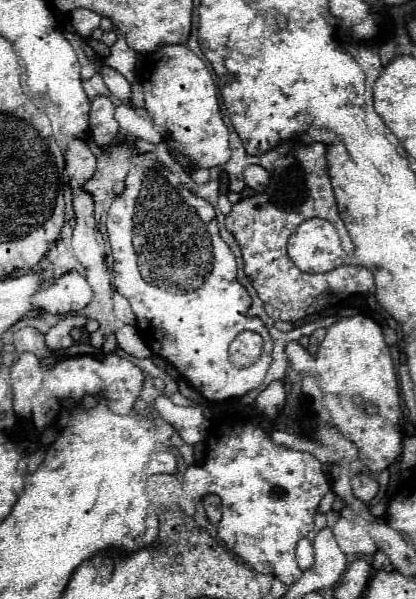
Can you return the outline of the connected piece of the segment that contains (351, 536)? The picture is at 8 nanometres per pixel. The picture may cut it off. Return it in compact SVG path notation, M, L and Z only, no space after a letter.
M340 519L334 527L332 527L336 541L340 545L340 549L346 555L374 555L378 551L378 545L374 545L374 539L370 537L366 525L362 523L352 523L348 519Z

